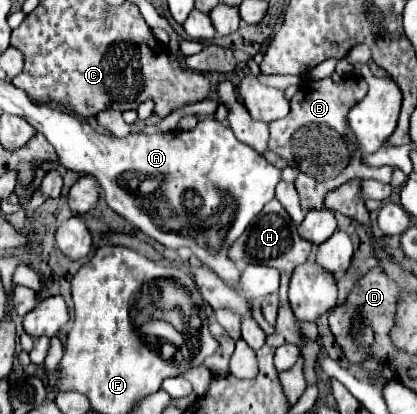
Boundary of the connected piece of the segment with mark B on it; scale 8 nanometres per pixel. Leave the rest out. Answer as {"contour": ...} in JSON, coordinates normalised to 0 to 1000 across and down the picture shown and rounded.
{"contour":[[[827,184],[818,198],[799,198],[794,188],[731,193],[717,222],[698,237],[698,271],[683,285],[645,300],[650,362],[679,377],[693,401],[712,411],[707,449],[731,512],[746,502],[770,502],[789,459],[803,459],[808,449],[851,430],[894,430],[890,406],[866,391],[842,314],[832,314],[832,266],[842,266],[842,256],[875,227],[880,198],[861,184]]]}

